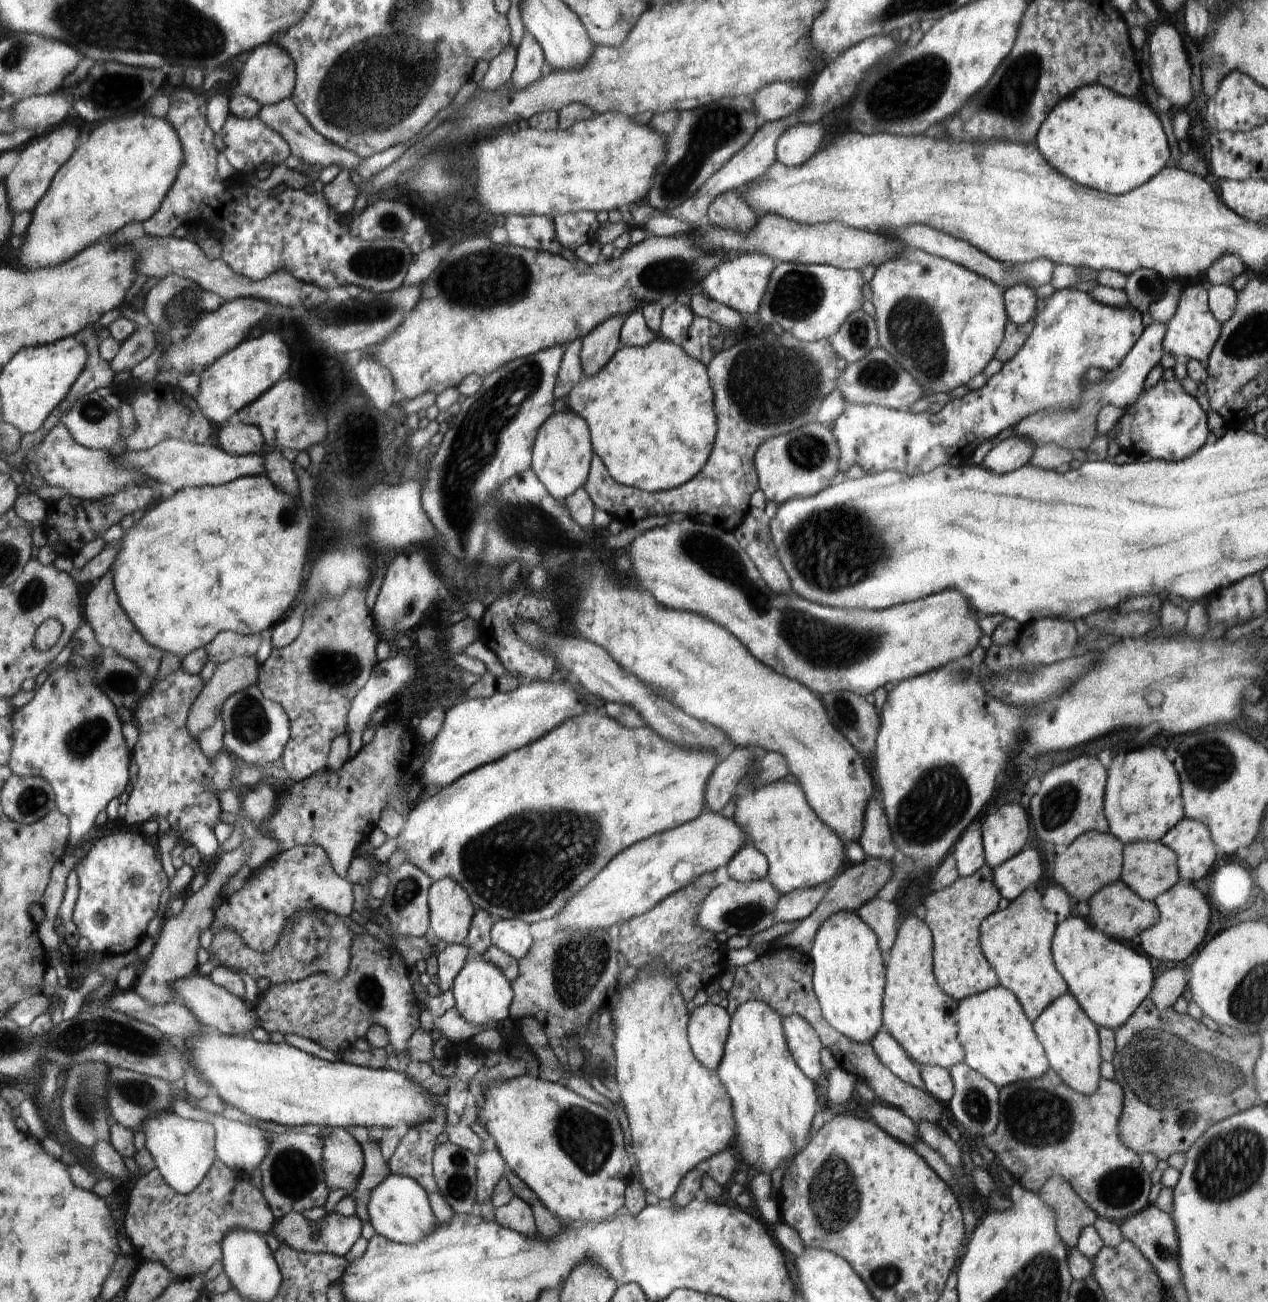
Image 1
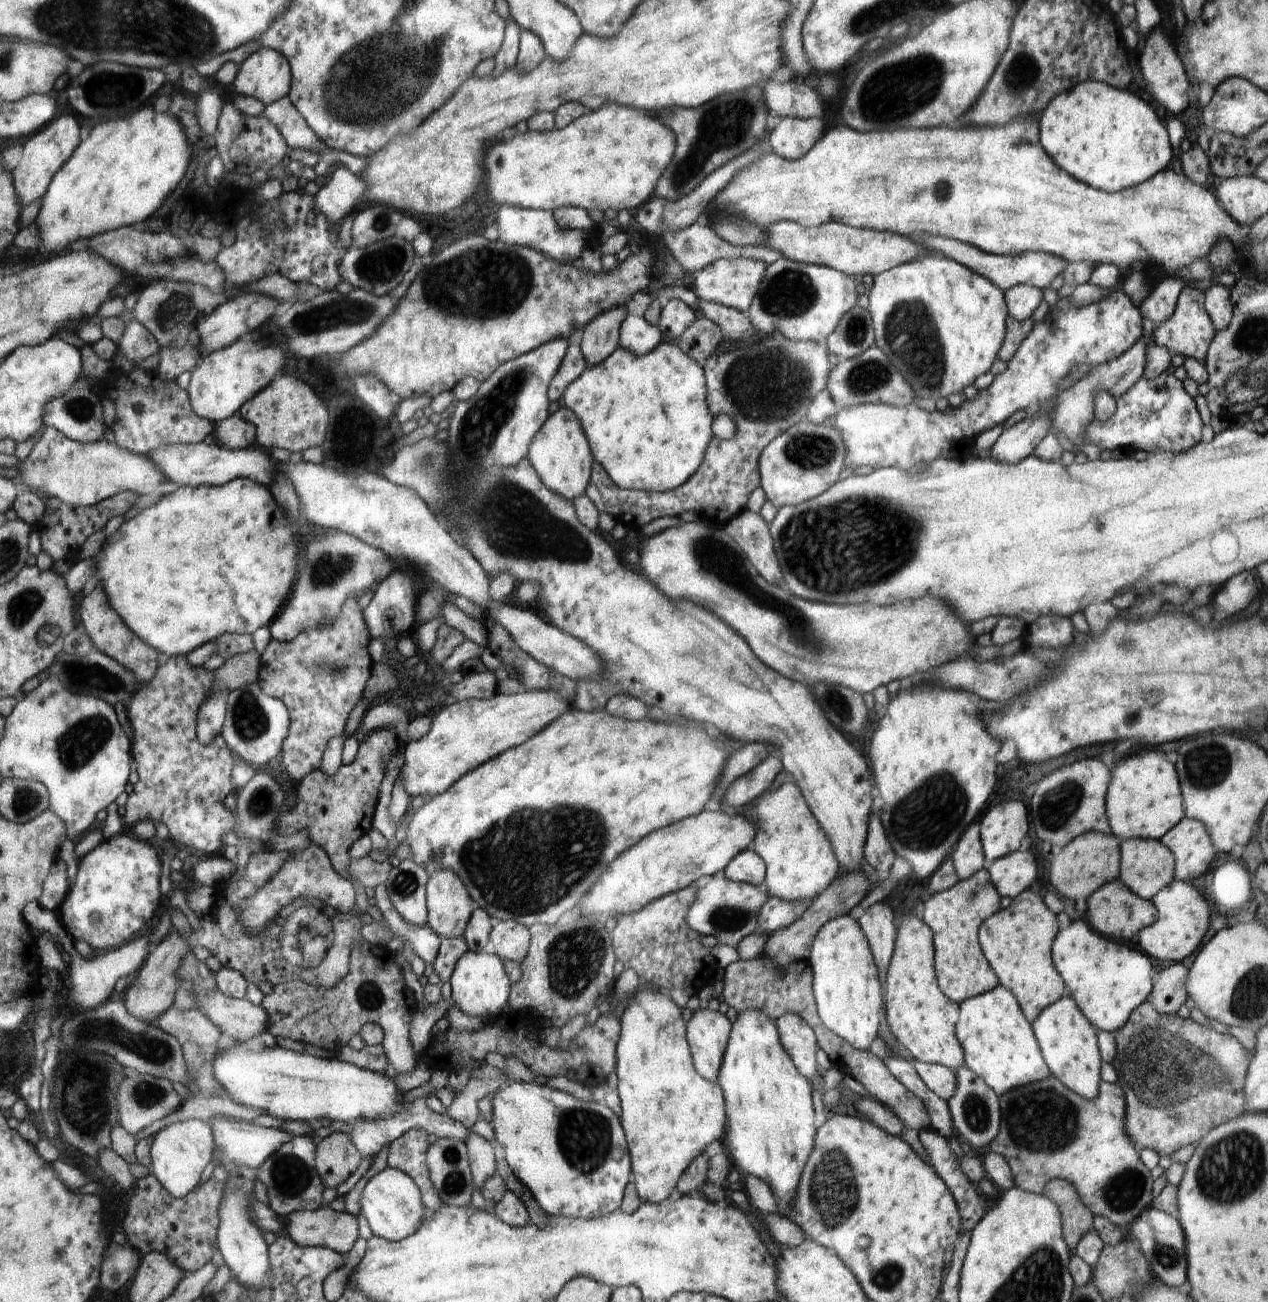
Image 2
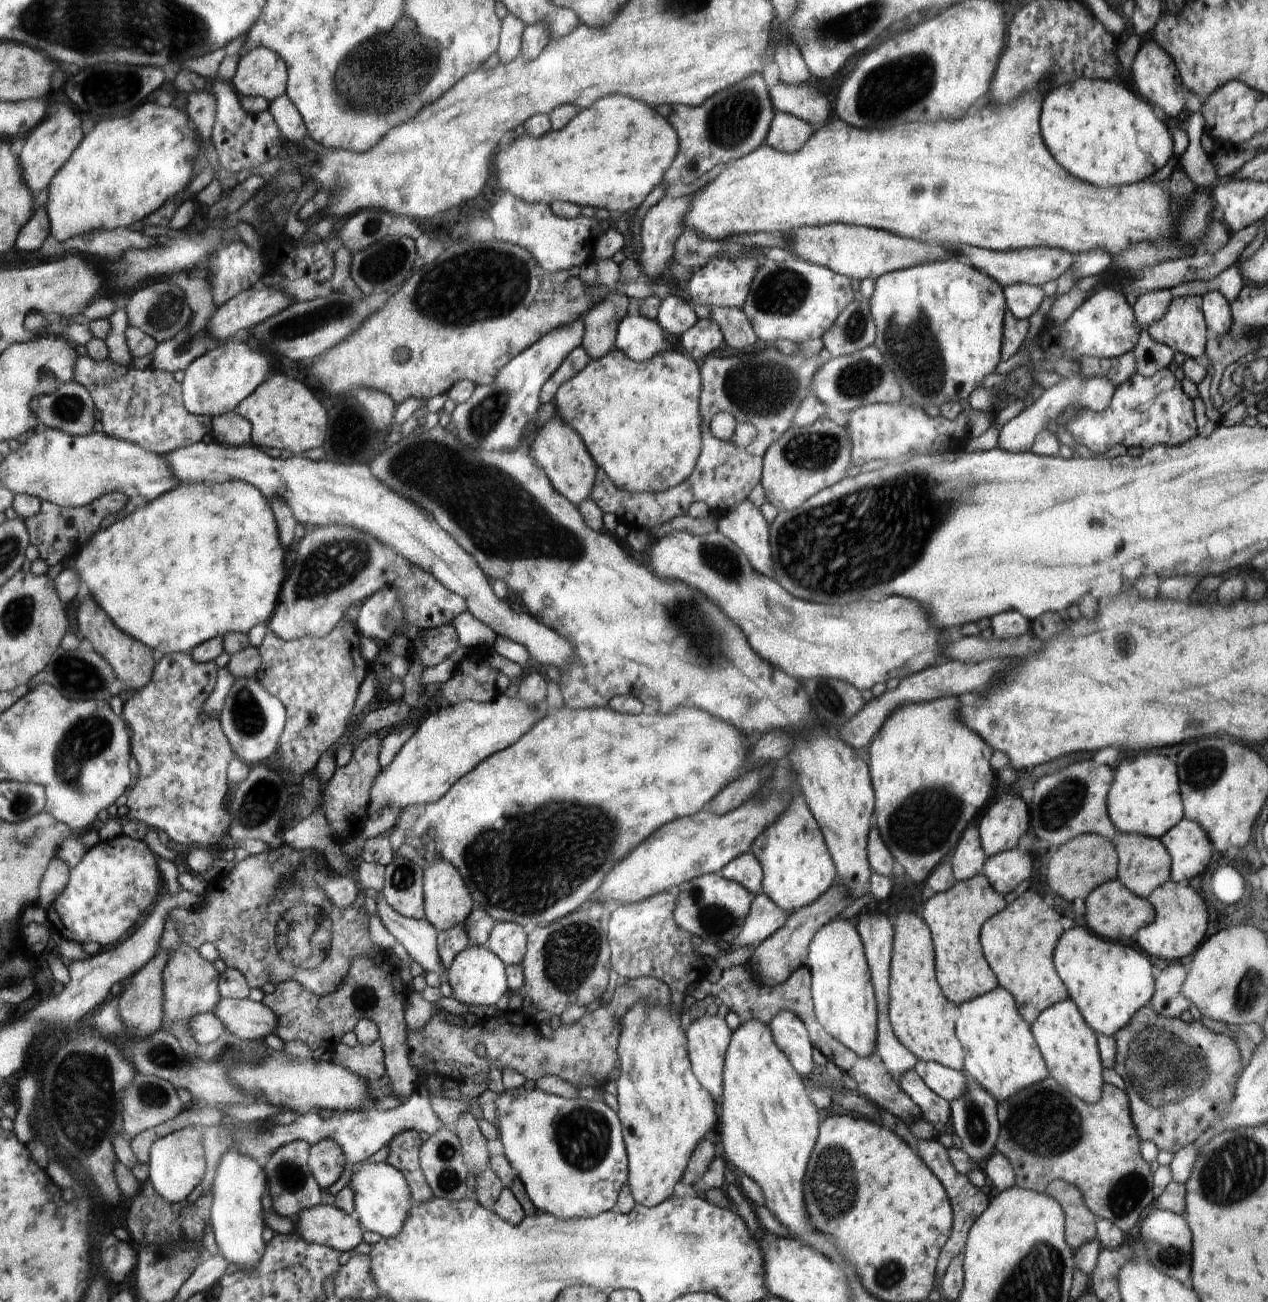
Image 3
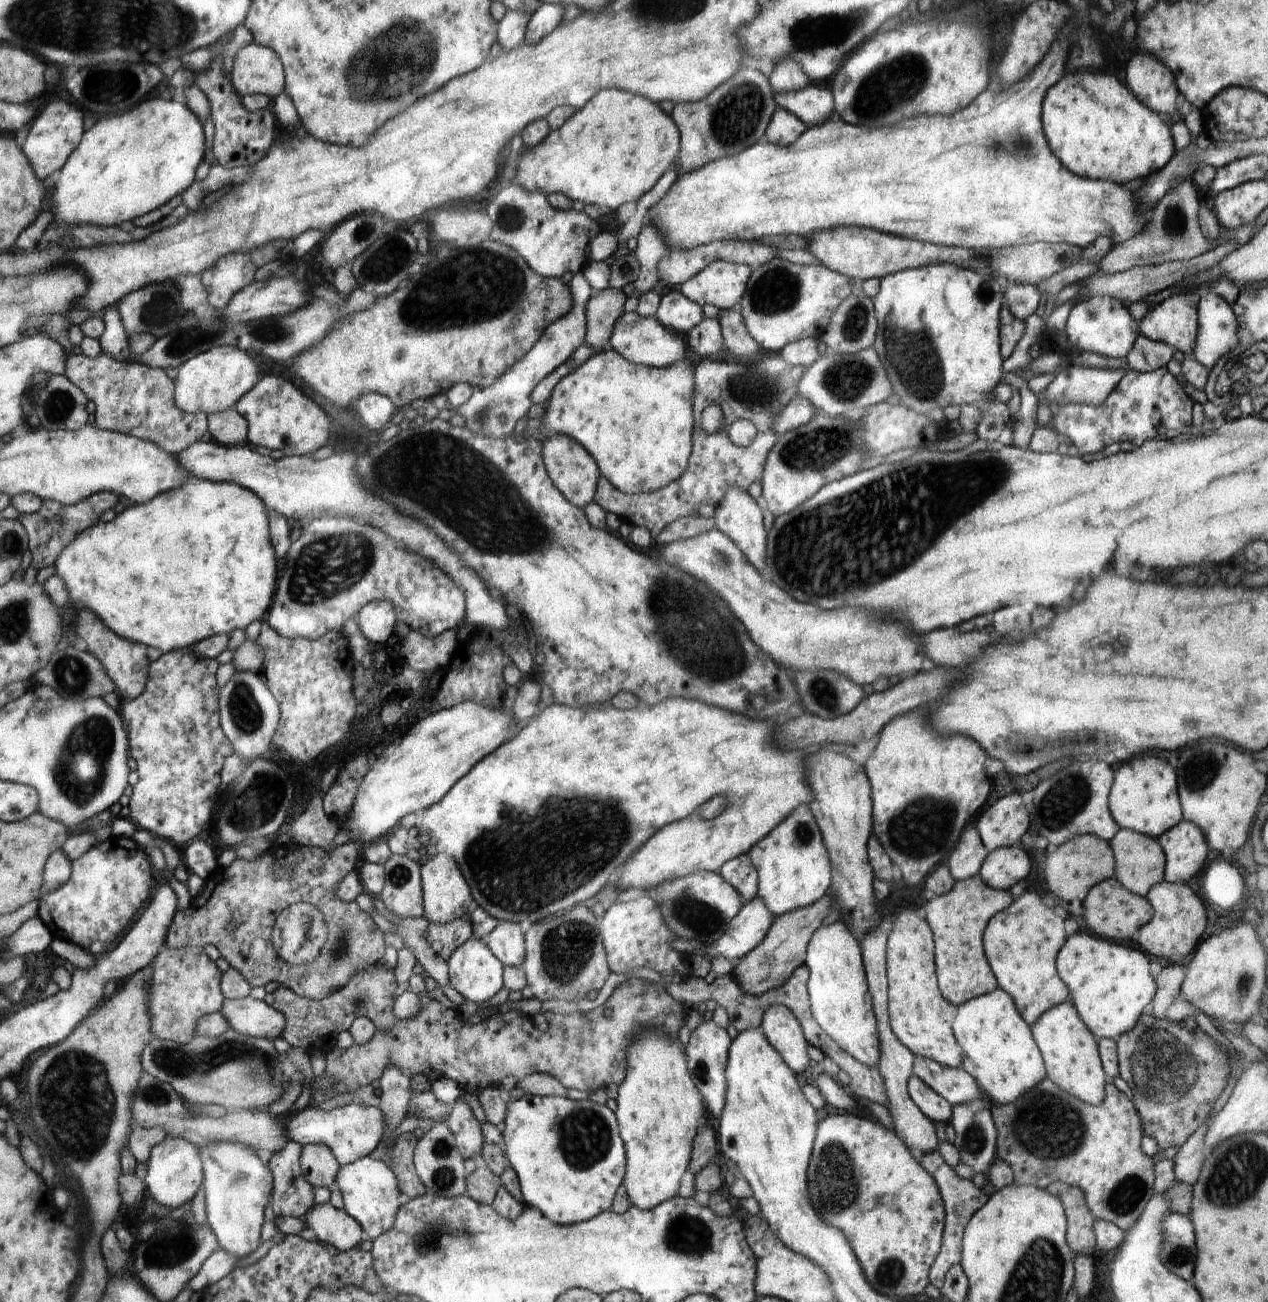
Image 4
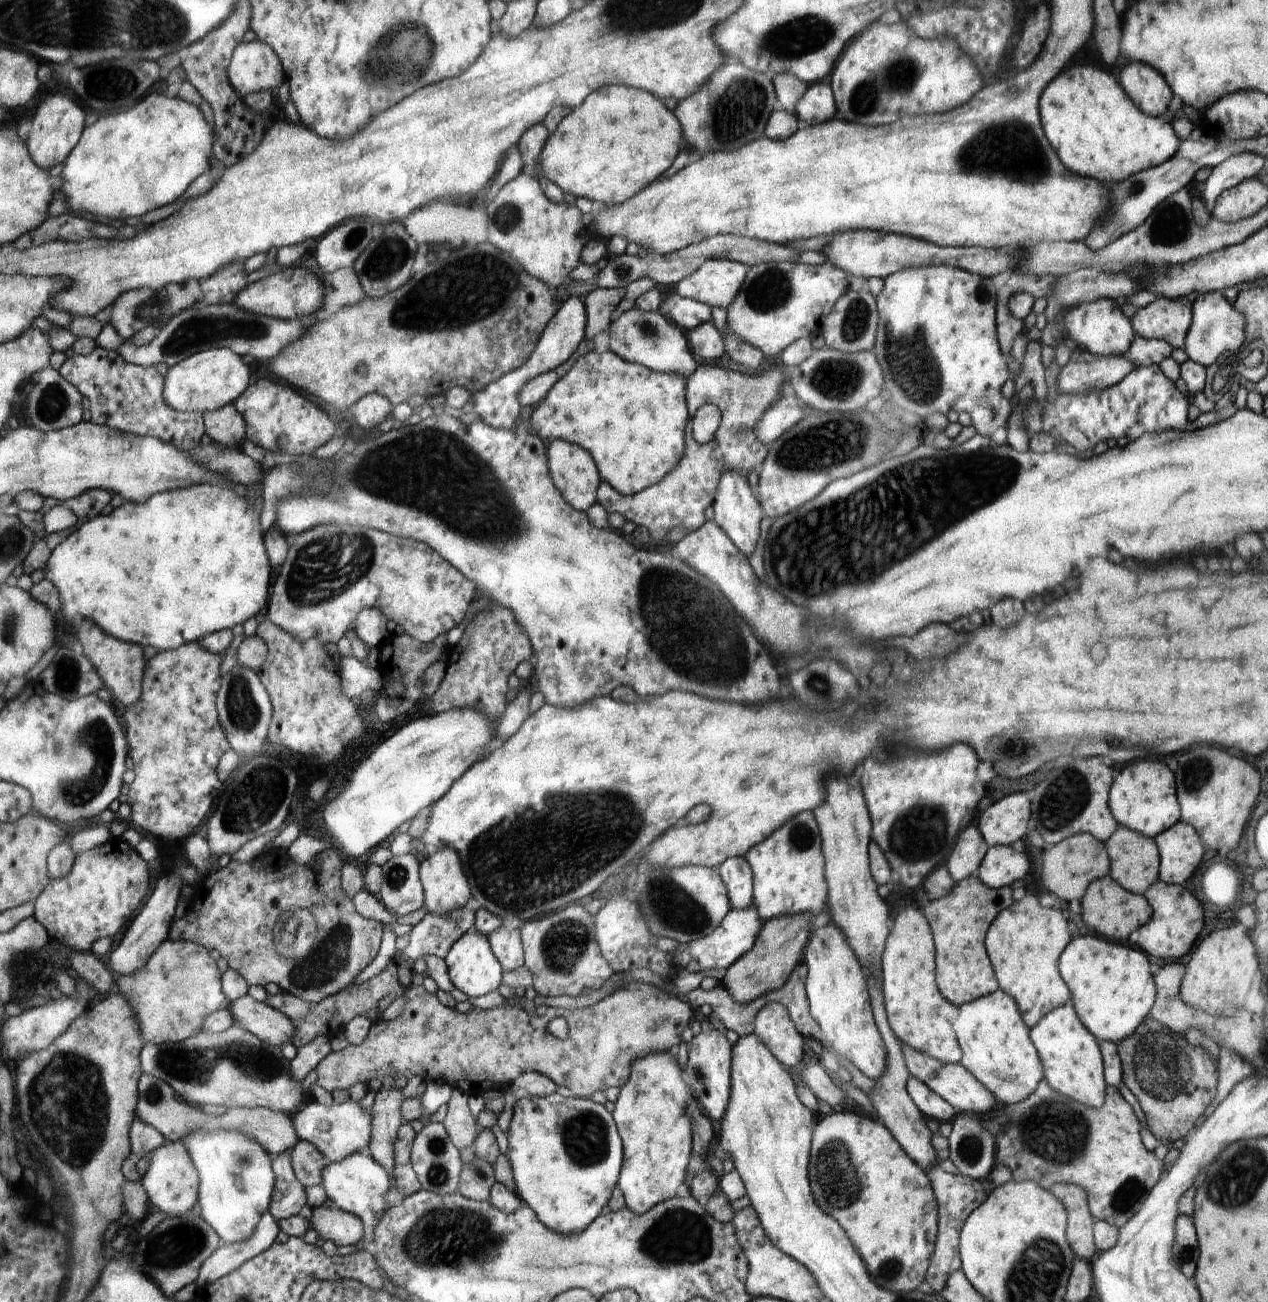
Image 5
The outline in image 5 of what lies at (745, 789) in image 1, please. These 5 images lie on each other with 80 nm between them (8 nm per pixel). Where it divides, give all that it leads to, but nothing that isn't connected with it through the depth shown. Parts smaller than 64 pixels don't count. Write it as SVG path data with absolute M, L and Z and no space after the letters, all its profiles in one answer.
M812 812L794 816L790 824L777 828L768 839L754 846L746 860L753 869L753 904L764 922L798 913L818 915L826 904L824 850L820 850L820 825Z

